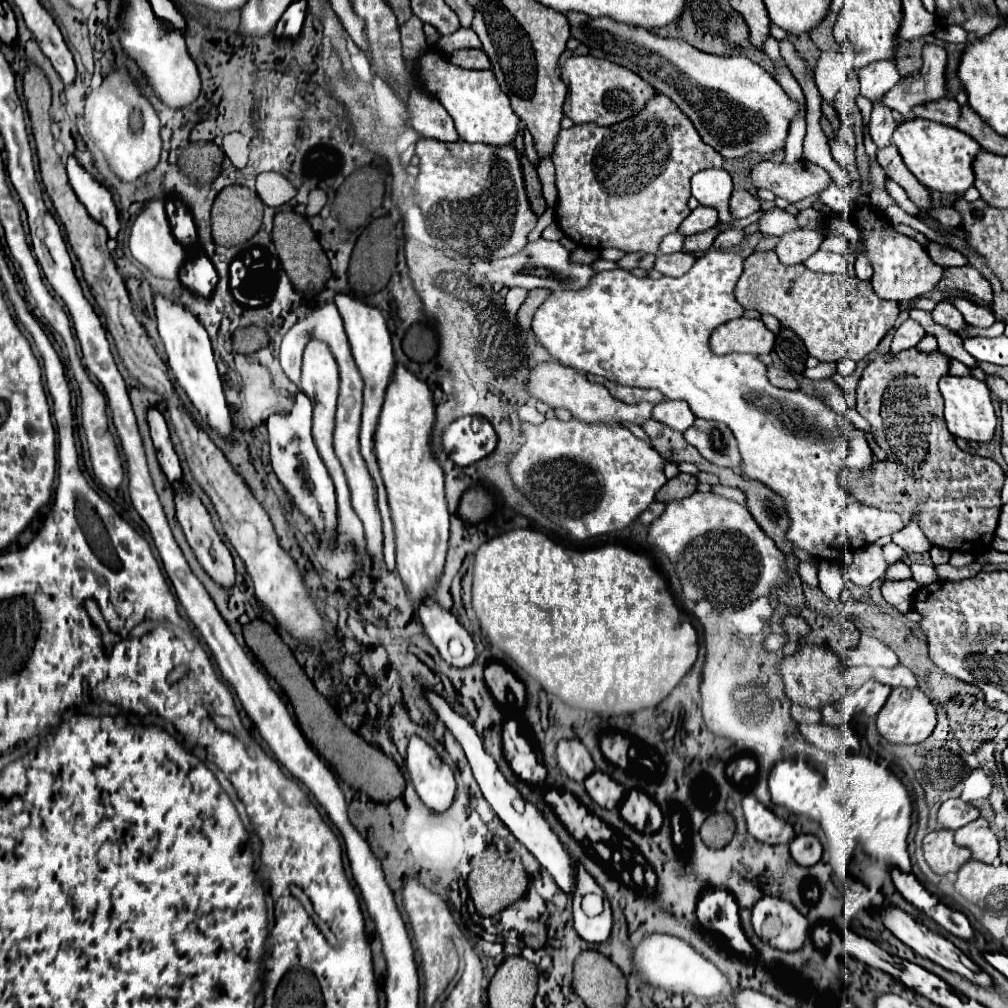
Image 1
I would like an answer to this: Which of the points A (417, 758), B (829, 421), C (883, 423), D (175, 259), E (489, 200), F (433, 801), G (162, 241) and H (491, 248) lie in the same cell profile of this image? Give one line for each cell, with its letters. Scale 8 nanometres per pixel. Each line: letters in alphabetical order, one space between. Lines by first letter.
A F
B
C
D G
E H

